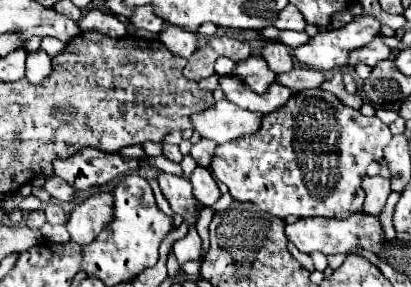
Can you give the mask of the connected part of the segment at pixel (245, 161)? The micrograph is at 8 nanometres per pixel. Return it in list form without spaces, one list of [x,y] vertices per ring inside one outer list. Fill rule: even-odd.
[[[306,89],[294,93],[278,111],[264,115],[256,133],[218,145],[210,169],[214,177],[230,189],[236,201],[250,201],[274,217],[348,217],[350,213],[362,211],[364,189],[360,185],[366,177],[366,169],[370,163],[382,159],[384,147],[390,141],[390,127],[378,117],[364,117],[358,109],[344,105],[330,91]],[[342,127],[350,127],[350,137],[344,139]]]

